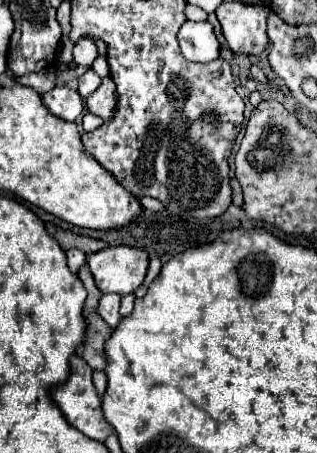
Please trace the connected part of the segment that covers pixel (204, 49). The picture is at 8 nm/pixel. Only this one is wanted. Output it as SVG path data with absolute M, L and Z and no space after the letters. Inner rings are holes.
M186 22L178 32L178 42L186 60L212 62L220 58L220 44L210 22Z

